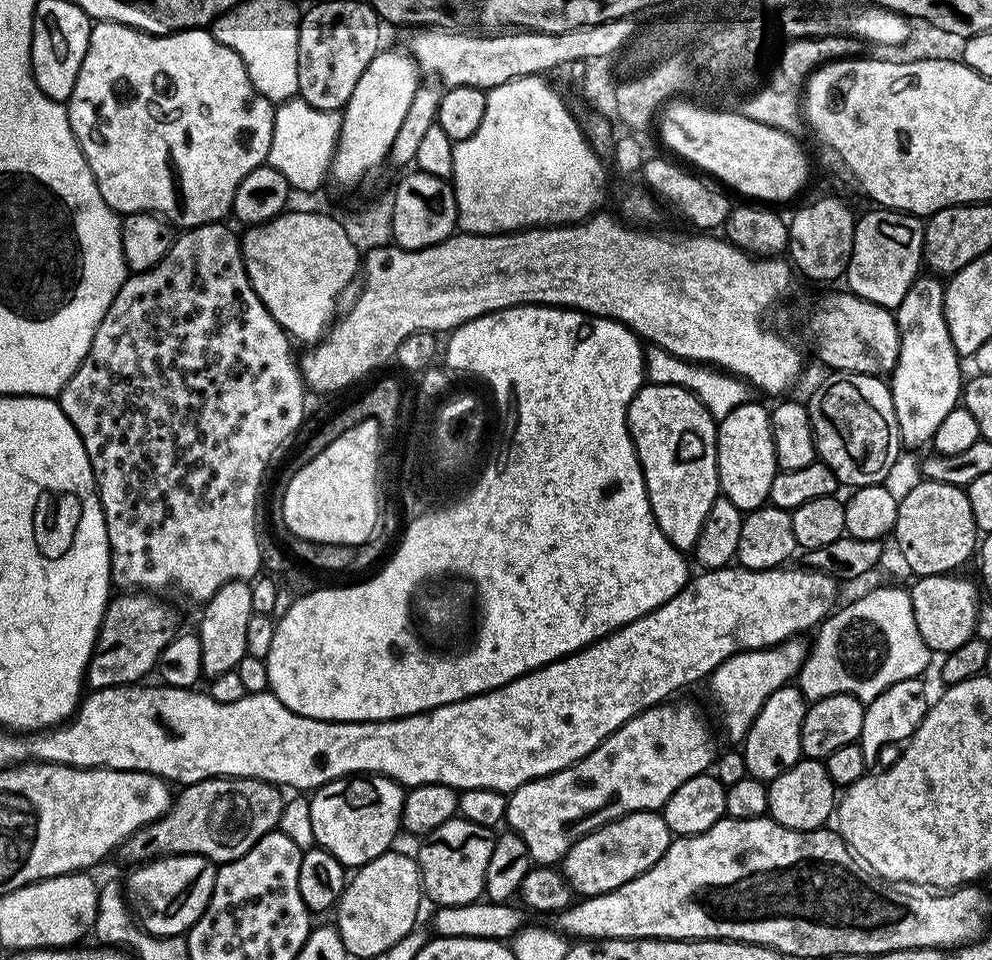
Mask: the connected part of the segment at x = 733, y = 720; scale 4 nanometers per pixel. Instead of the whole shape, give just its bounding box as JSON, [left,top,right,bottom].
[707,638,810,741]

